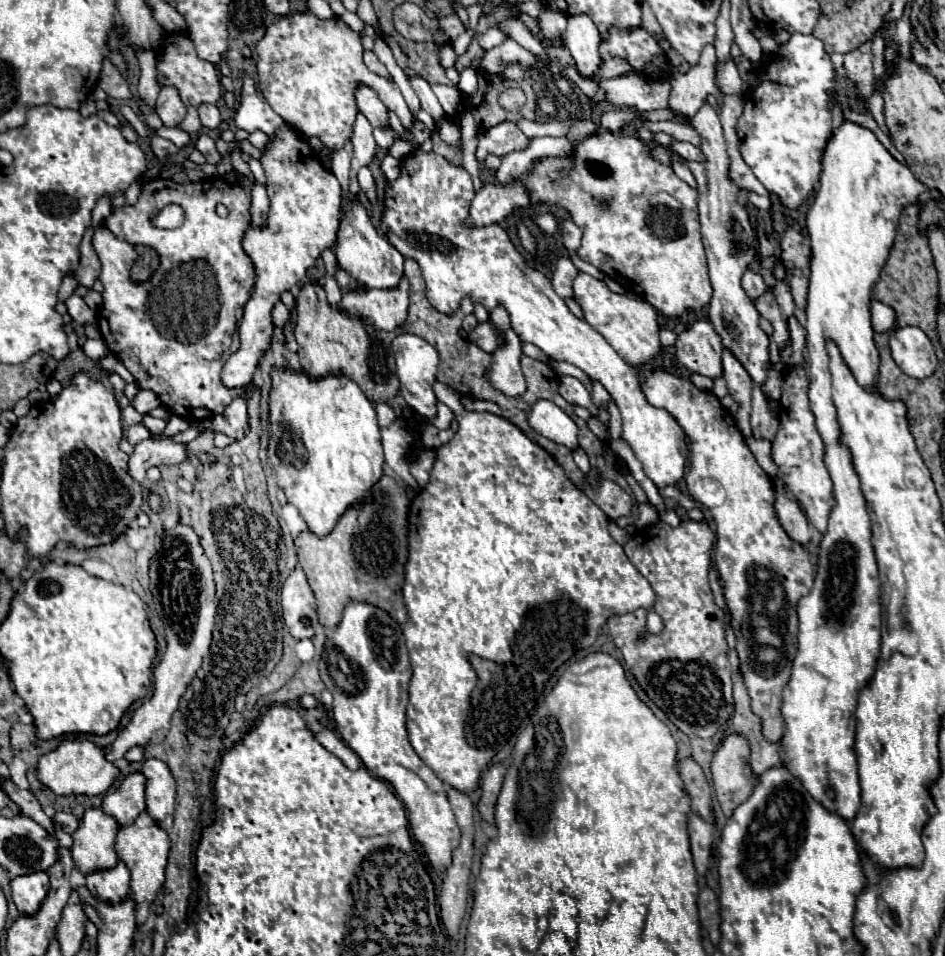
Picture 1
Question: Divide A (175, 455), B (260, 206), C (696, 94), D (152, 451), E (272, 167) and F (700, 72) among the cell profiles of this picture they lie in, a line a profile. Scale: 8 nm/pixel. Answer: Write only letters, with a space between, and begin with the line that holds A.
A D
B
C F
E

